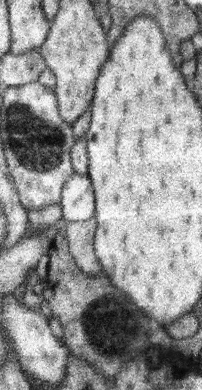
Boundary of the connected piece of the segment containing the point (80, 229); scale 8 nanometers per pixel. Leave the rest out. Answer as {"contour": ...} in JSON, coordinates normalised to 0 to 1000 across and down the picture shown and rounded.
{"contour":[[[480,559],[396,569],[342,567],[307,572],[302,582],[342,618],[342,646],[391,690],[465,713],[520,703],[515,685],[500,682],[495,664],[470,651],[465,613],[480,592]]]}

